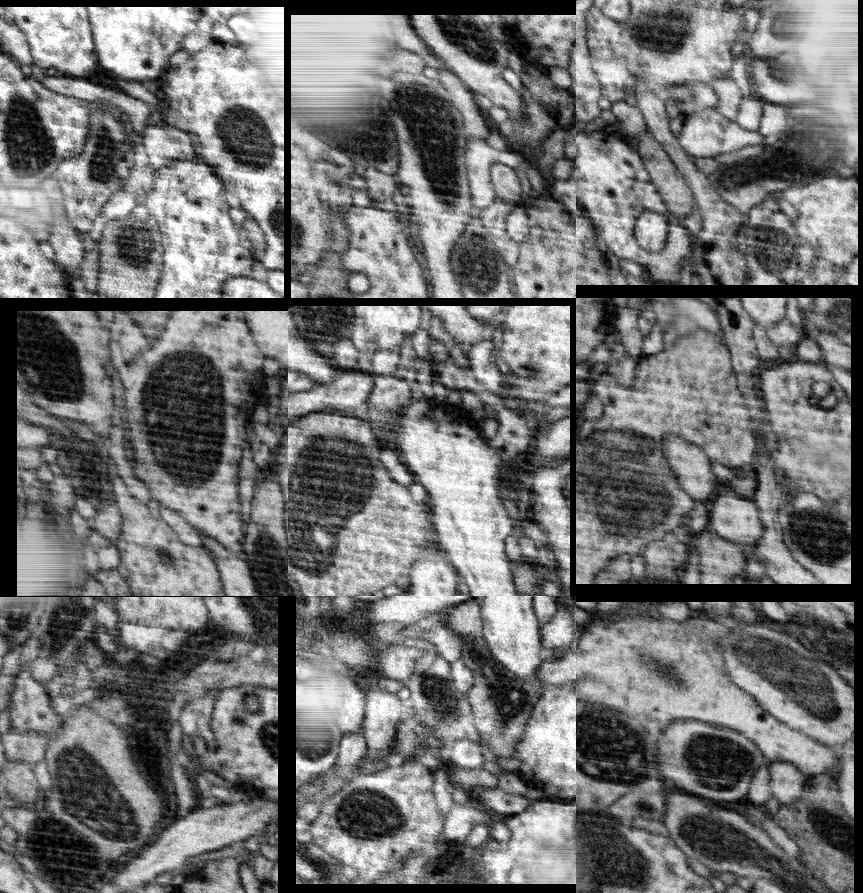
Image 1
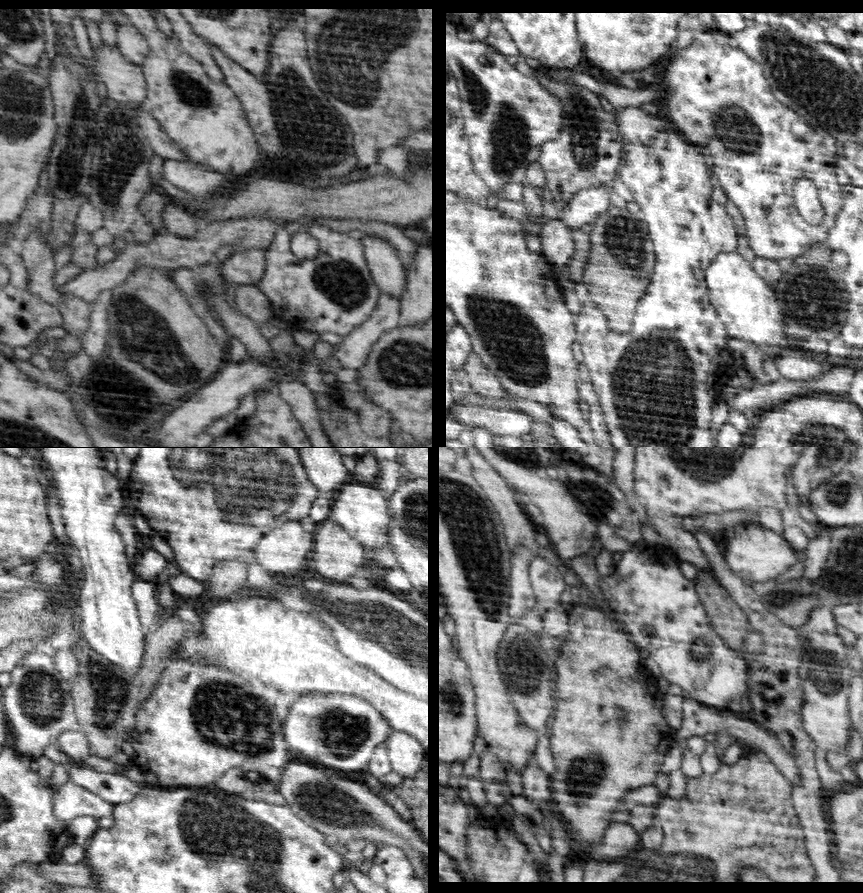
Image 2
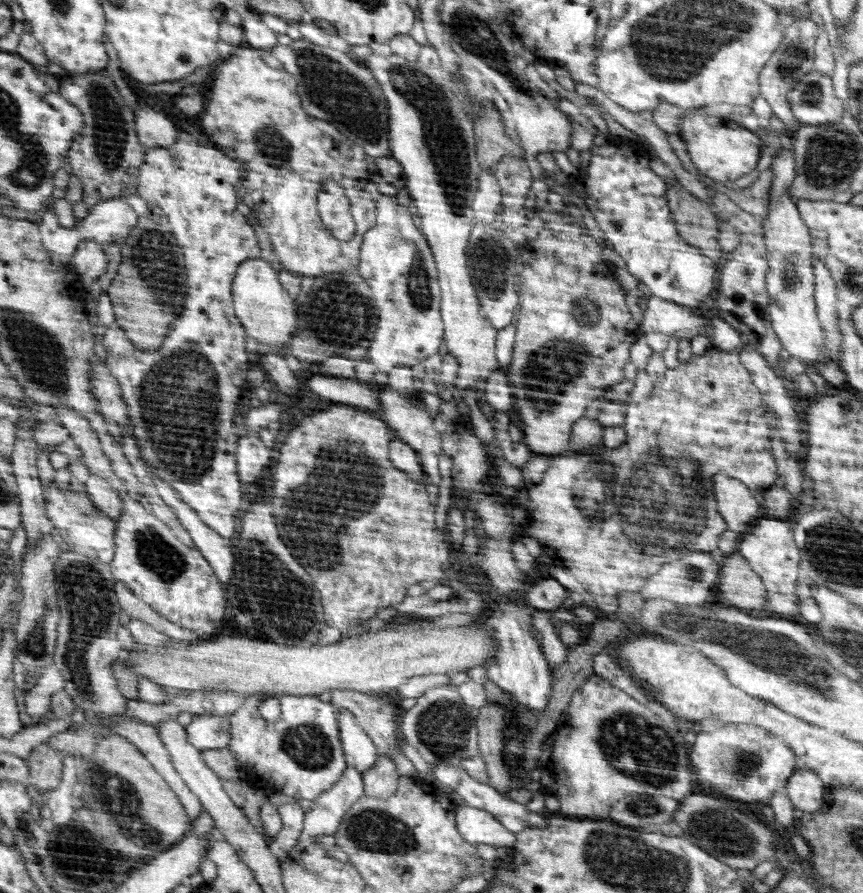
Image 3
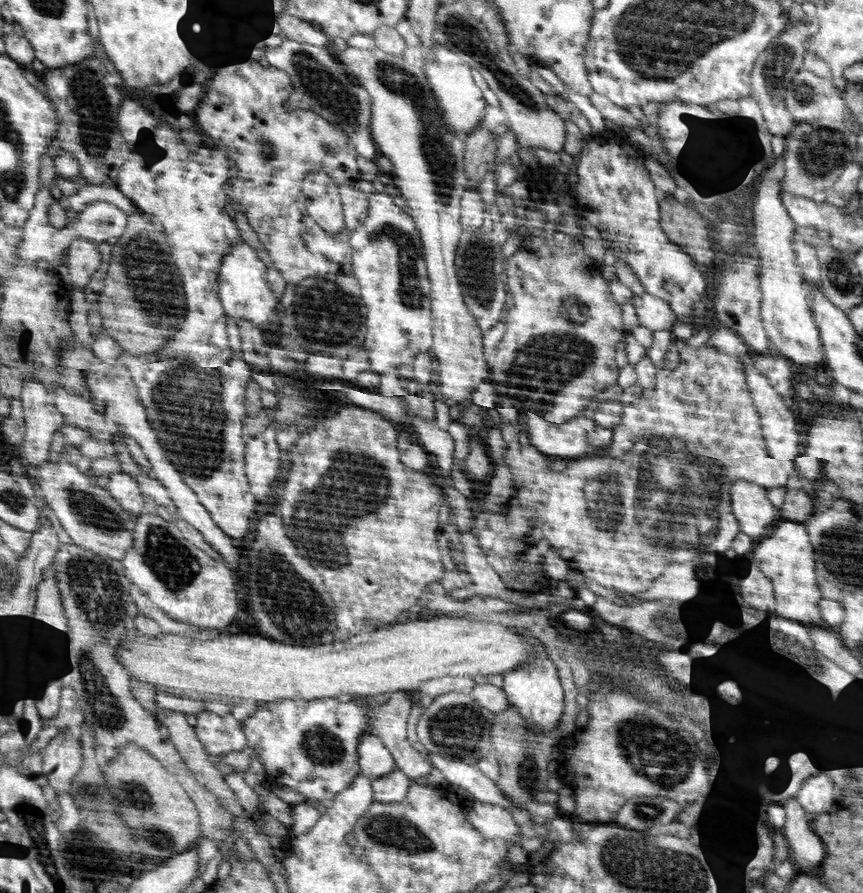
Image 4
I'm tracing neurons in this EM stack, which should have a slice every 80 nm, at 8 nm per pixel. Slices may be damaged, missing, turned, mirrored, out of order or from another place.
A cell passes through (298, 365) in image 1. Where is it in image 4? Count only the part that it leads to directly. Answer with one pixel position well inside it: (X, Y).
(245, 288)

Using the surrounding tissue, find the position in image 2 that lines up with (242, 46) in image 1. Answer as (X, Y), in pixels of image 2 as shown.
(726, 33)

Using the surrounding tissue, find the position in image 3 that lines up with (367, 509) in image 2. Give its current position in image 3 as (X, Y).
(771, 541)

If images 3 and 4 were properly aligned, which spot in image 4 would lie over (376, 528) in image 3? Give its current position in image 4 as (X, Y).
(387, 529)

